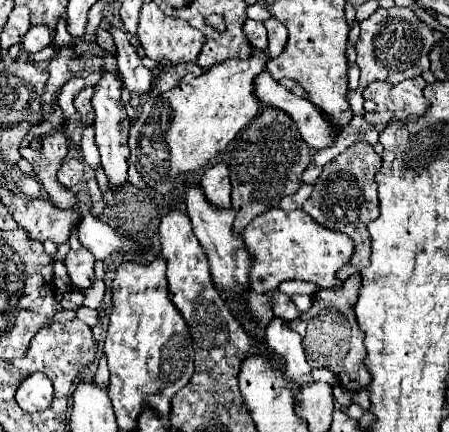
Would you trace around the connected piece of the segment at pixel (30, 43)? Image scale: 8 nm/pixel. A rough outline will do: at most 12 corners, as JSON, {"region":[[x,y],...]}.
{"region":[[45,25],[31,27],[23,37],[23,49],[37,53],[53,43],[55,31]]}

